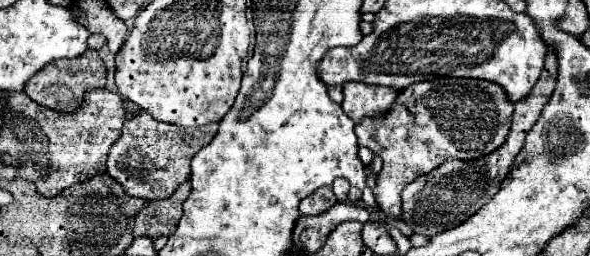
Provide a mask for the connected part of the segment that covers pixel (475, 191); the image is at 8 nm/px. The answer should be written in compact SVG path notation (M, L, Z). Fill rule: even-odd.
M549 51L547 59L545 59L545 69L543 69L537 85L533 87L531 95L515 105L507 141L487 157L481 157L477 161L449 159L443 165L439 165L437 169L421 175L413 183L409 183L401 195L403 197L403 221L415 233L433 237L439 231L447 231L447 229L461 225L465 219L469 219L469 215L473 215L477 209L481 209L501 189L501 183L513 165L513 159L517 157L517 153L521 151L521 147L525 143L527 131L533 127L533 123L537 121L537 115L551 99L555 83L557 83L557 55L553 55L553 51Z

